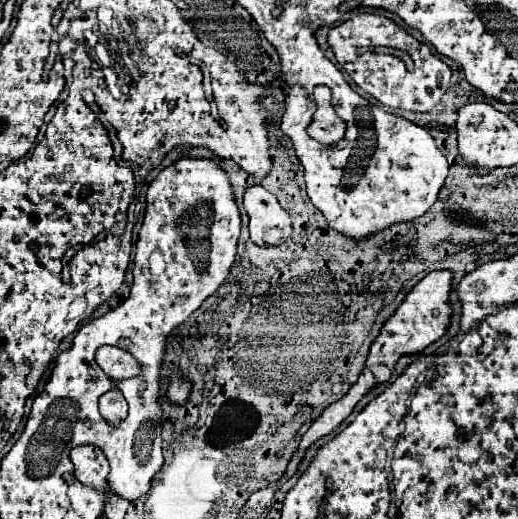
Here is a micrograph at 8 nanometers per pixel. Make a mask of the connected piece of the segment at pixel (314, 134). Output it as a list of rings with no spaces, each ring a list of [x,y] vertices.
[[[325,85],[315,87],[315,101],[317,101],[317,113],[311,121],[311,127],[307,129],[307,135],[319,143],[337,143],[345,135],[345,121],[335,115],[335,109],[329,103],[329,89]]]

